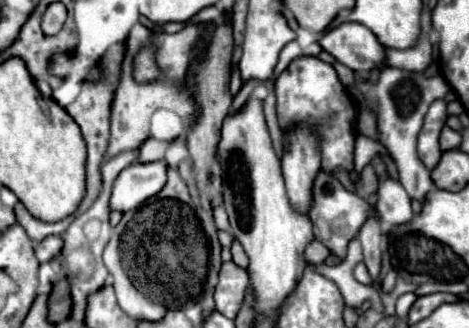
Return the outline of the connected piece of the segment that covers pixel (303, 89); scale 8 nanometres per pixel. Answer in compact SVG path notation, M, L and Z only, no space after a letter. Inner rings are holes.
M301 57L293 61L275 81L277 93L277 115L281 129L287 125L313 125L323 137L321 169L353 169L353 143L355 143L355 121L357 107L351 103L345 87L341 85L337 71L317 57Z

